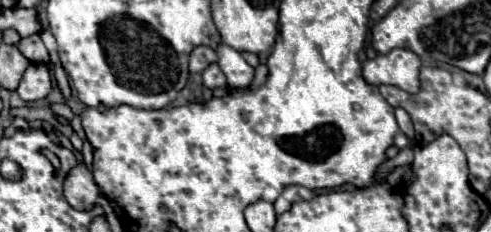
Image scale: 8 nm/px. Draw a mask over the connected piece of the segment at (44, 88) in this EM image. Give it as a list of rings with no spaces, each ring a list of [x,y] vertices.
[[[31,64],[23,78],[21,78],[21,84],[17,88],[17,94],[25,100],[25,102],[31,102],[31,100],[41,100],[41,98],[47,98],[51,90],[51,74],[49,74],[49,68],[47,64]]]

